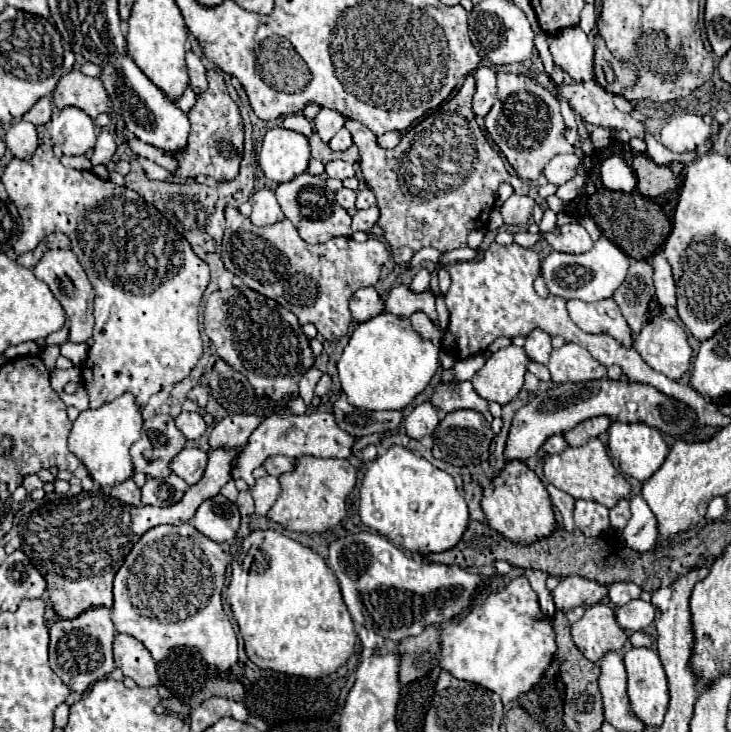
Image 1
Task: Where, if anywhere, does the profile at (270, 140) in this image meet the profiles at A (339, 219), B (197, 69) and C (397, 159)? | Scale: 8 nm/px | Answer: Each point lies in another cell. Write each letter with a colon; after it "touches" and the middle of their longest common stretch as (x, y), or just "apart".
A: touches (293, 178)
B: apart
C: apart

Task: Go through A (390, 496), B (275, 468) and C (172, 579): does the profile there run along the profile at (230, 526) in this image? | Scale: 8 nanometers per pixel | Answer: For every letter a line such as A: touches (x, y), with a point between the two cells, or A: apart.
A: apart
B: apart
C: touches (204, 534)

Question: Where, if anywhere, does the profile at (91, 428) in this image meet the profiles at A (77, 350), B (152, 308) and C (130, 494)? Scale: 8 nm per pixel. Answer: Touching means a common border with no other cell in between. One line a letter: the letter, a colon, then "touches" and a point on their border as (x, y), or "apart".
A: apart
B: touches (116, 398)
C: touches (119, 483)

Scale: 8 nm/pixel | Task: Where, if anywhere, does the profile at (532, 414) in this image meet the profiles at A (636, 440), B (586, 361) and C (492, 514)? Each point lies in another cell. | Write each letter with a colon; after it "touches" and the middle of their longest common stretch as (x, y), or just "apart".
A: touches (641, 422)
B: touches (579, 382)
C: touches (517, 459)

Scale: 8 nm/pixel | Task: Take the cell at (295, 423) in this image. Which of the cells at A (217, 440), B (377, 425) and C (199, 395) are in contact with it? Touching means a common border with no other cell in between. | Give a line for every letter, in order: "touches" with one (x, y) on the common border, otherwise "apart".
A: touches (251, 433)
B: touches (340, 426)
C: apart

